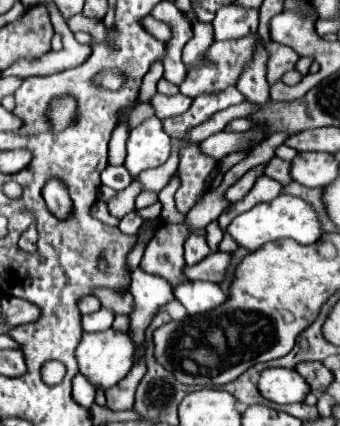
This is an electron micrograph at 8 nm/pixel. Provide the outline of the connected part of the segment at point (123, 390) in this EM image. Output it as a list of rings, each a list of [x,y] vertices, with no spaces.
[[[142,358],[142,362],[134,366],[124,380],[120,380],[120,384],[106,390],[106,406],[110,410],[130,410],[134,406],[134,392],[144,372],[146,372],[146,364]]]

